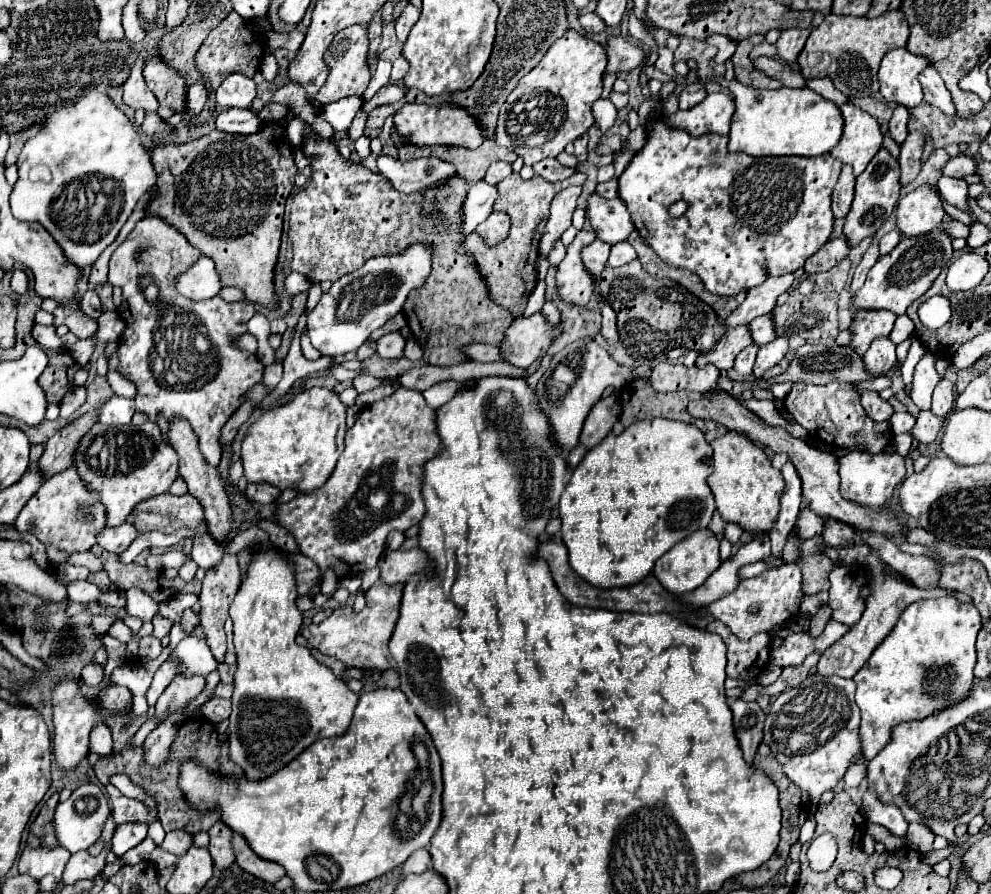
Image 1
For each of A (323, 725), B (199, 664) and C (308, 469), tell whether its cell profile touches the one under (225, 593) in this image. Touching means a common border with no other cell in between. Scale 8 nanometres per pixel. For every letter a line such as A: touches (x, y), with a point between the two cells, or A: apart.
A: touches (234, 596)
B: touches (210, 652)
C: apart

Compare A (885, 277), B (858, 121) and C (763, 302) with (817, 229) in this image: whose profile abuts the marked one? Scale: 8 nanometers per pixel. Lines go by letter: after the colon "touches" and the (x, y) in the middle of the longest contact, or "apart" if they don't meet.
A: apart
B: touches (836, 158)
C: touches (769, 277)

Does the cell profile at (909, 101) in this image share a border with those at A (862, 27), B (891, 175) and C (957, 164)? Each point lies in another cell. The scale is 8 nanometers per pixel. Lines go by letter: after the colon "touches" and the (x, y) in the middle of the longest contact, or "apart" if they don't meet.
A: touches (880, 62)
B: apart
C: apart

